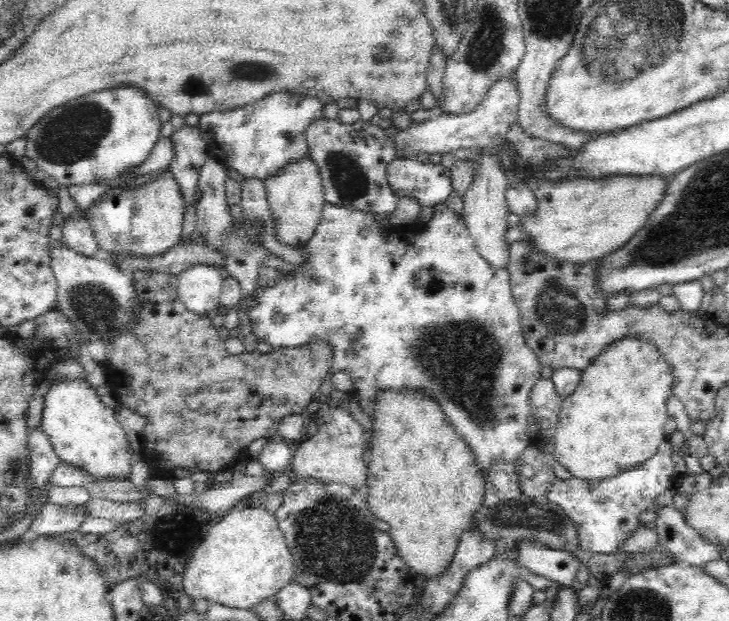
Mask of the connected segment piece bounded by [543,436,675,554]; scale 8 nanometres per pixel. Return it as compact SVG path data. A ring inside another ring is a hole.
M666 436L650 458L623 468L617 475L601 479L586 479L574 475L571 475L570 478L564 478L564 480L554 477L554 480L549 482L543 497L548 502L559 506L559 509L570 519L575 527L575 538L577 538L577 546L580 550L596 554L612 554L621 541L622 534L626 534L630 529L641 524L638 514L650 508L657 496L672 488L670 480L674 475L675 467L672 453L673 447L669 441L669 436Z

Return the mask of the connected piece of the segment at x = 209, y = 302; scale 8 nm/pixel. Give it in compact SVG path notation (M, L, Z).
M190 265L176 276L177 292L191 312L207 315L222 310L219 297L223 276L212 265Z

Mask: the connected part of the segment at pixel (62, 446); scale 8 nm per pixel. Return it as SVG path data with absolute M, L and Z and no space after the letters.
M86 379L54 384L46 394L41 426L61 463L77 468L92 484L132 484L132 447L122 426L114 418L115 410L106 407Z

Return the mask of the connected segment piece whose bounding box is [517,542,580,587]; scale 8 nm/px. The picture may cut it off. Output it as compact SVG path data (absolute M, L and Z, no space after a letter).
M522 542L517 548L521 550L522 565L526 566L528 572L545 576L566 587L572 586L580 562L570 552L548 549L531 542Z

